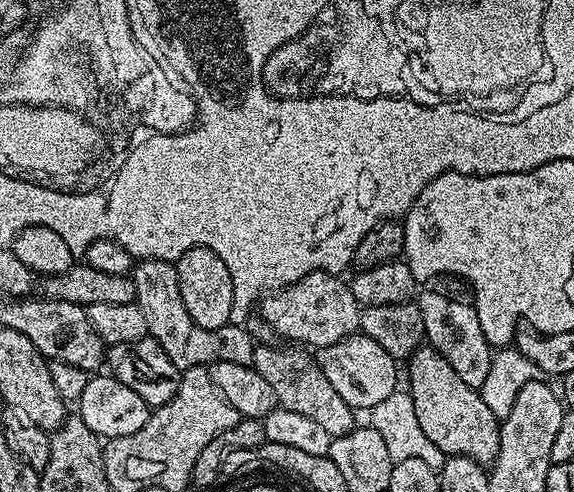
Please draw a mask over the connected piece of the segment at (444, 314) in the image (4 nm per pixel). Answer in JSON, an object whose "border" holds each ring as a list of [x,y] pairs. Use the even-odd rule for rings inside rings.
{"border":[[[434,288],[423,289],[416,298],[420,317],[424,320],[426,342],[434,347],[437,354],[444,356],[444,360],[448,360],[448,365],[455,370],[456,376],[460,376],[460,380],[464,380],[464,384],[468,384],[468,388],[479,391],[487,379],[495,353],[484,336],[484,328],[480,328],[480,316],[469,301],[457,302],[438,290],[430,289]]]}

